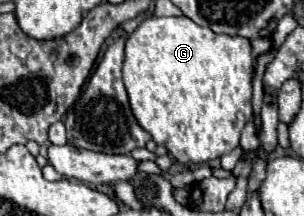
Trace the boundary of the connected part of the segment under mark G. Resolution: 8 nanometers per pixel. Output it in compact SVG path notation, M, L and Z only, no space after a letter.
M150 16L126 38L124 86L128 90L134 118L152 136L152 140L156 144L164 144L168 154L180 164L196 164L220 158L238 146L240 132L252 118L252 66L252 48L246 38L216 34L186 16Z

